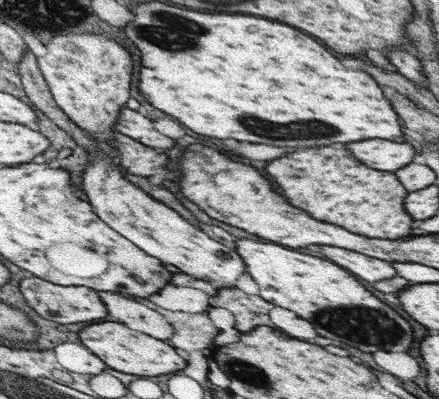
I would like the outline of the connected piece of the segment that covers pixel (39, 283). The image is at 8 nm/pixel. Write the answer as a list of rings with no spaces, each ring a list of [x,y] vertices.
[[[41,277],[25,278],[20,280],[19,290],[23,294],[27,304],[43,318],[65,318],[65,320],[51,320],[59,324],[75,324],[75,322],[91,322],[101,320],[107,316],[107,308],[101,302],[99,294],[87,286],[57,286]]]

